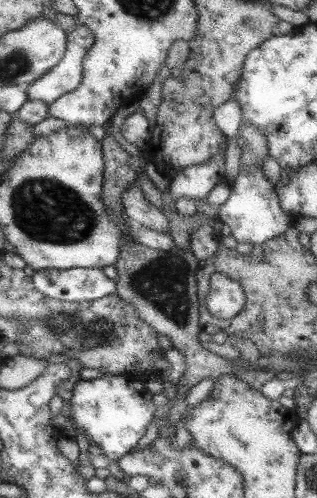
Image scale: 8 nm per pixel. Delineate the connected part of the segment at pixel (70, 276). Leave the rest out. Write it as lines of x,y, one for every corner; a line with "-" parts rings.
97,268
40,269
31,277
34,289
50,299
80,303
115,293
115,283

